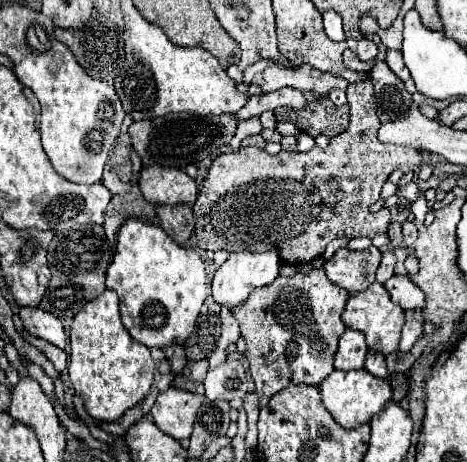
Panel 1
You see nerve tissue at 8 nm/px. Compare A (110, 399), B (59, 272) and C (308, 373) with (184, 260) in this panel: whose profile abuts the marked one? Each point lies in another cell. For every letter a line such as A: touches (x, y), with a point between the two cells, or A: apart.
A: touches (123, 322)
B: touches (107, 268)
C: apart

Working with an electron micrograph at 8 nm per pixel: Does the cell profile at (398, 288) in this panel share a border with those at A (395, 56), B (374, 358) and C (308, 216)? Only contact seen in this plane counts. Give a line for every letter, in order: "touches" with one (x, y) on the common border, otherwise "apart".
A: apart
B: apart
C: apart

